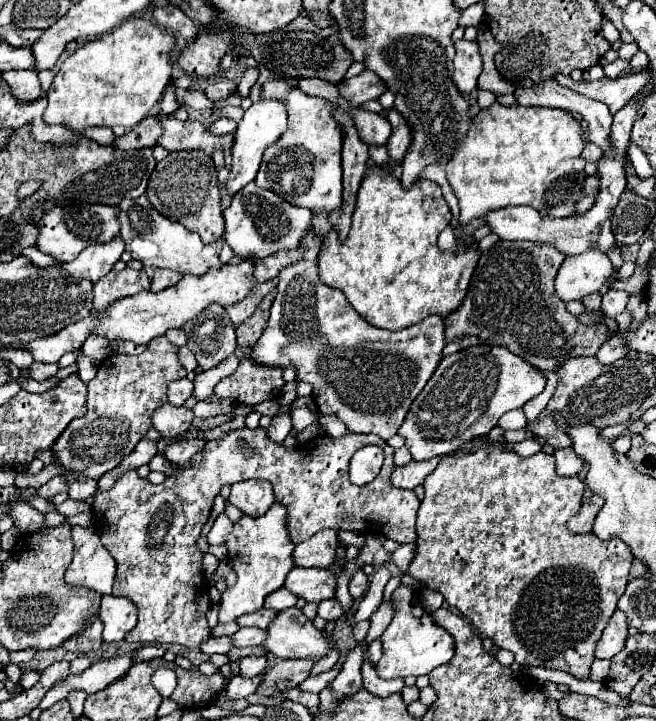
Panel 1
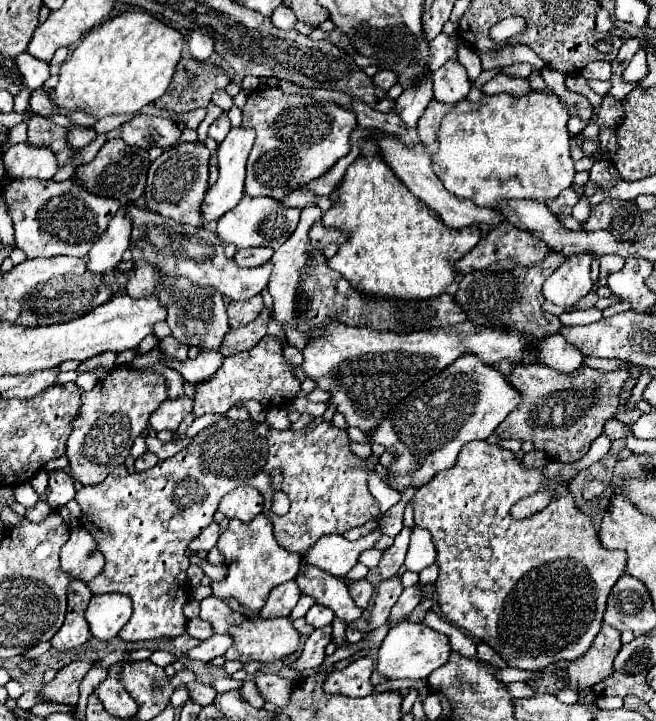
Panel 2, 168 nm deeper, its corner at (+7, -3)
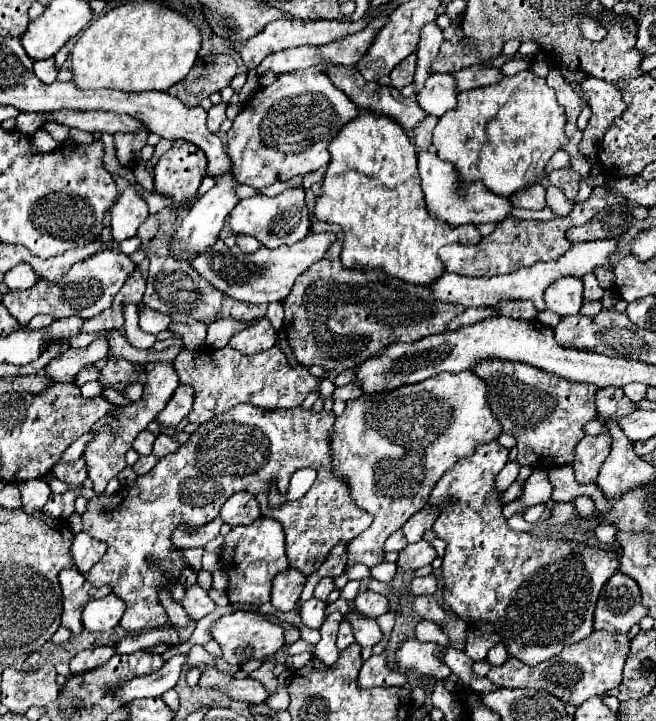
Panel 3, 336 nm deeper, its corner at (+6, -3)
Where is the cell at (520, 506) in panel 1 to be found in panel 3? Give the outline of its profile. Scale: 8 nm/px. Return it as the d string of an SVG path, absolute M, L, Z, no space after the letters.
M498 441L480 445L472 457L464 457L454 469L446 471L430 493L428 505L440 509L432 531L448 545L442 559L442 595L446 609L468 625L474 625L476 621L490 623L510 657L516 657L526 665L538 665L558 655L564 647L586 639L594 631L596 601L606 581L618 571L620 553L602 551L560 535L538 537L526 531L512 531L502 515L502 493L494 487L496 475L506 461L508 451L506 447L500 447Z

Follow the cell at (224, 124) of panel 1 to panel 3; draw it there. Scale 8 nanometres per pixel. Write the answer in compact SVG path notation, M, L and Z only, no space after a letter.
M220 103L220 105L214 105L210 111L208 111L208 129L212 133L218 133L220 131L220 125L224 123L226 119L226 103Z

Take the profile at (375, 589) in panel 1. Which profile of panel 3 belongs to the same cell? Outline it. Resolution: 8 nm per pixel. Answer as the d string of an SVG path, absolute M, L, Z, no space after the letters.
M424 507L422 511L414 513L402 527L404 531L404 537L406 537L406 543L418 543L422 541L422 535L424 531L432 529L432 523L434 523L434 517L438 515L436 509L430 509L430 507Z

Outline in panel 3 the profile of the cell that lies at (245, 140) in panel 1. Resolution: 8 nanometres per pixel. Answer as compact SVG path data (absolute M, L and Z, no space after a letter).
M230 169L230 171L226 171L224 175L220 175L216 179L216 185L208 193L198 197L198 201L190 207L186 217L182 217L182 221L180 221L178 229L176 229L176 235L174 235L174 239L178 241L178 245L174 247L176 253L192 253L192 255L196 255L196 253L206 251L206 247L210 247L216 241L216 237L218 237L218 233L220 233L222 225L224 225L224 219L230 215L230 211L240 201L238 195L236 195L238 185L240 183L238 183L234 171Z

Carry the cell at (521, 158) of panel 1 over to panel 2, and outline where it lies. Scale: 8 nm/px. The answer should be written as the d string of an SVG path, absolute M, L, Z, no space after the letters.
M529 91L521 99L513 99L509 93L483 95L479 101L463 99L439 125L439 149L433 155L433 171L437 171L437 177L449 193L461 199L471 199L479 207L495 207L509 199L533 199L545 203L557 197L563 189L569 189L574 182L567 121L567 109L551 91Z

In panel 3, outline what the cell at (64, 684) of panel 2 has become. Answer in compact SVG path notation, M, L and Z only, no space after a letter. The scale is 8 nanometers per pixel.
M94 647L94 649L86 649L82 653L78 653L72 661L70 661L70 675L82 675L90 669L98 669L100 665L104 665L110 657L114 655L114 647Z

